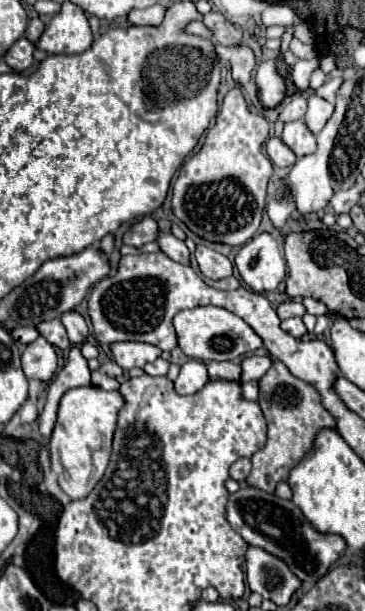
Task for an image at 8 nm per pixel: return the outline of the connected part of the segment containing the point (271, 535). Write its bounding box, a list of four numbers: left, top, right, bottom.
[226,485,346,583]

